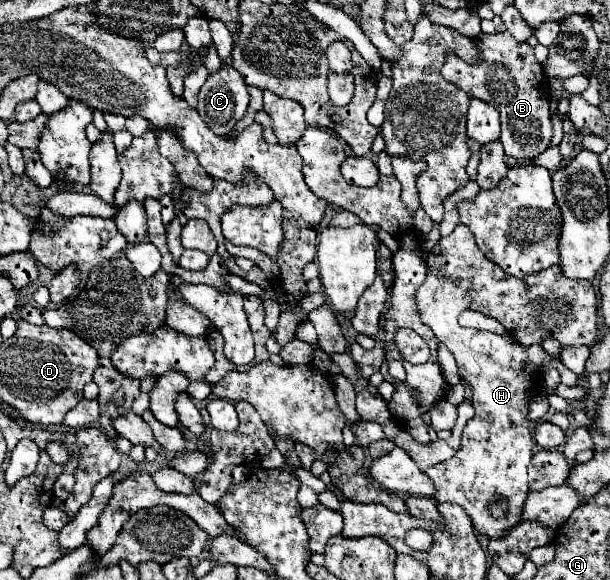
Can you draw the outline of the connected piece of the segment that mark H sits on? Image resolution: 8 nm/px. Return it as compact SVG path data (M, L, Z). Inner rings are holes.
M429 270L425 284L421 284L417 290L417 308L421 312L421 320L427 322L437 340L453 352L459 376L471 390L471 398L467 396L467 400L475 408L475 416L463 430L463 440L457 454L445 460L441 466L431 466L427 476L435 484L437 502L463 506L479 534L485 534L487 538L501 538L505 530L519 524L517 512L521 512L521 504L529 494L527 464L533 454L533 436L527 414L535 392L539 390L537 380L541 382L541 374L547 368L557 368L565 386L575 386L577 376L565 368L559 358L549 356L541 344L527 348L511 336L461 328L458 317L470 304L467 293L449 282L443 272ZM493 496L505 496L509 500L511 508L505 520L493 520L493 516L489 516L487 504L493 500Z

